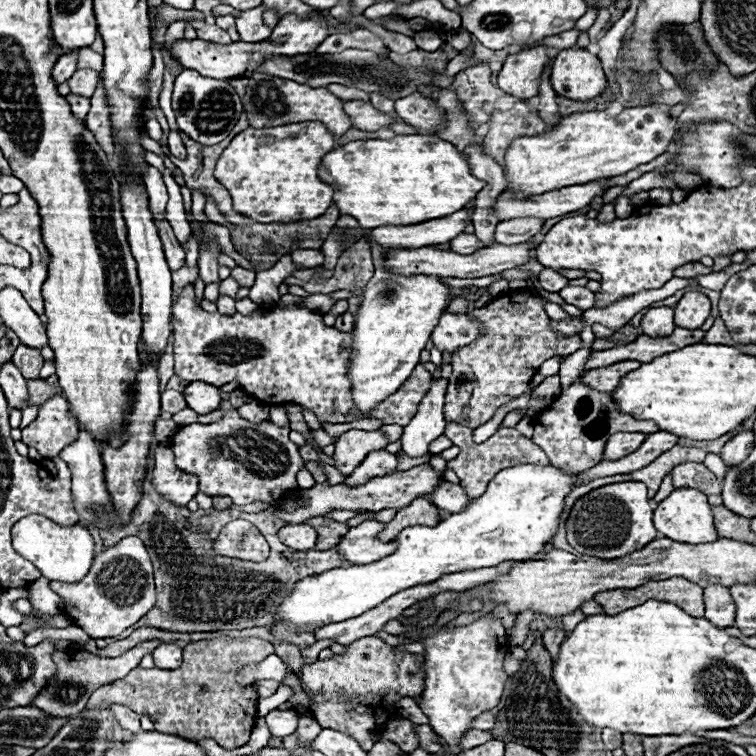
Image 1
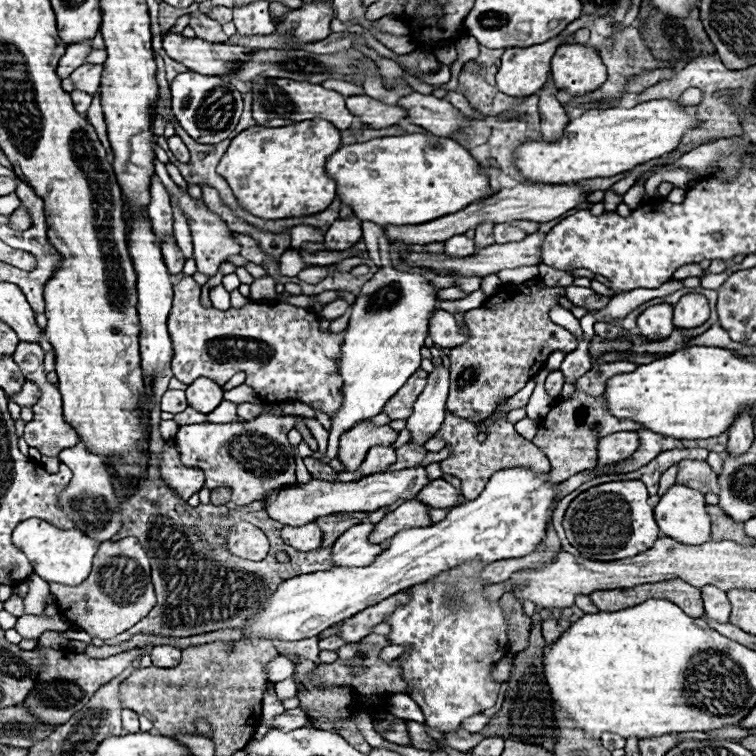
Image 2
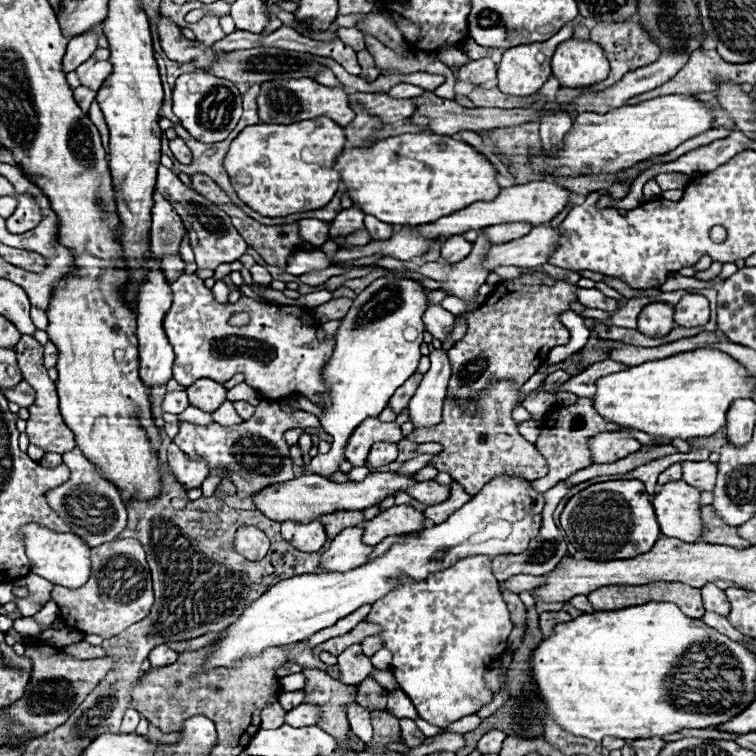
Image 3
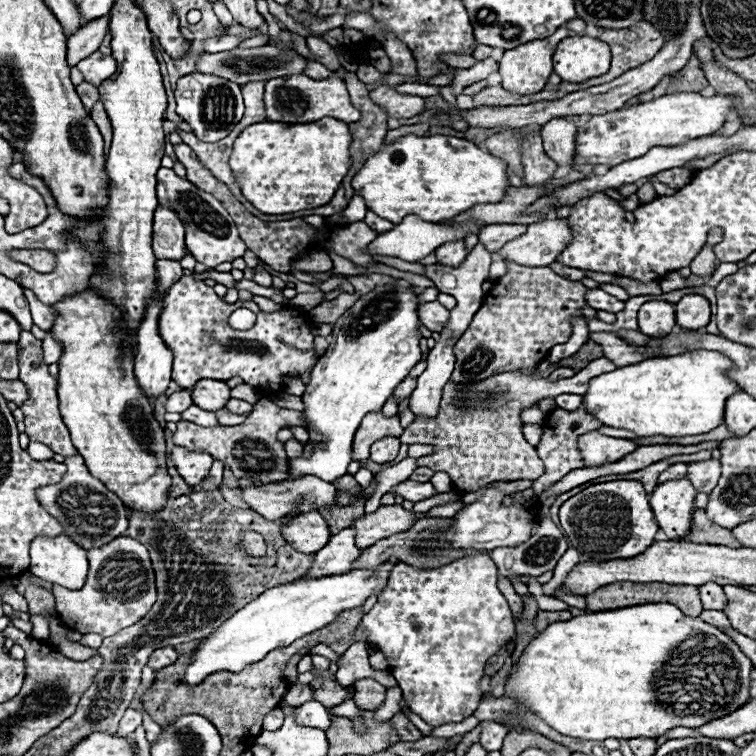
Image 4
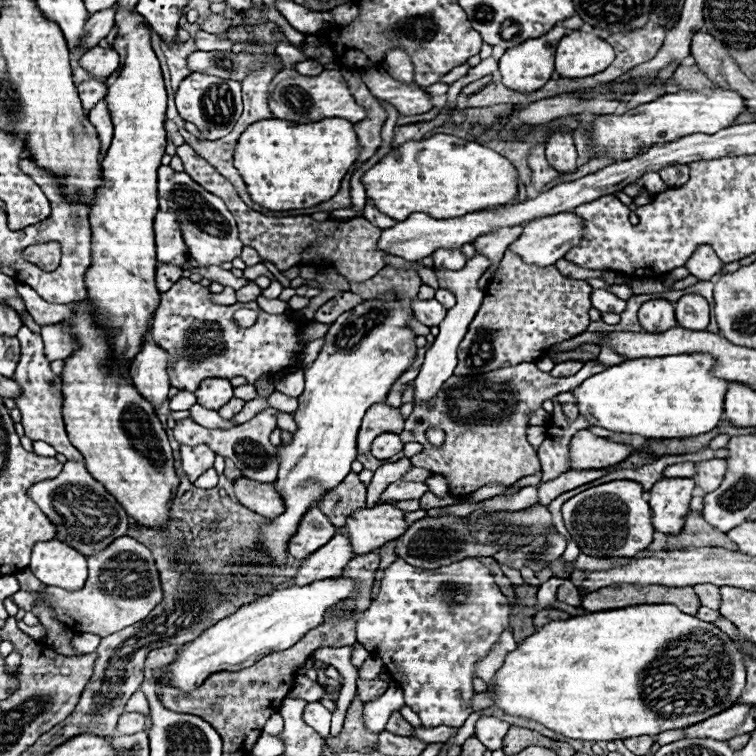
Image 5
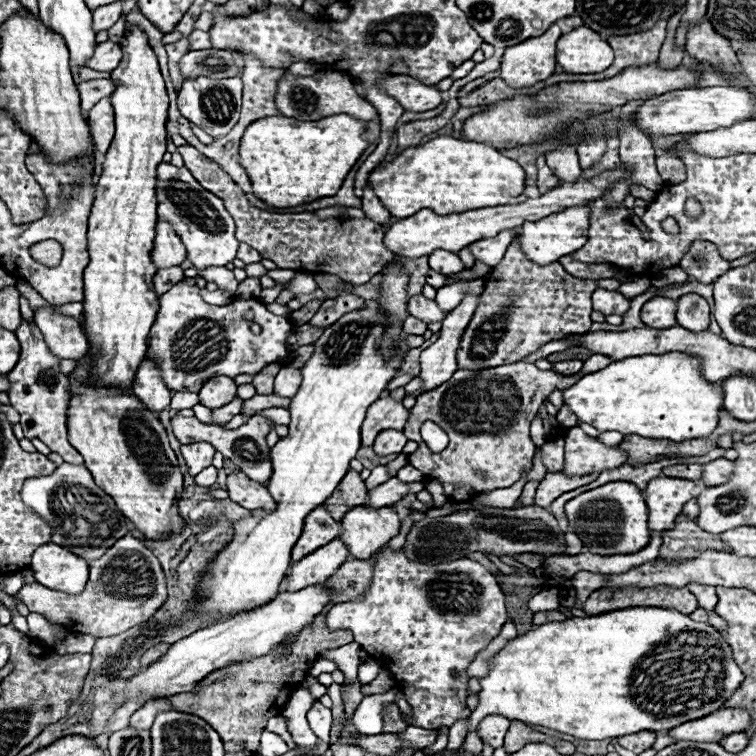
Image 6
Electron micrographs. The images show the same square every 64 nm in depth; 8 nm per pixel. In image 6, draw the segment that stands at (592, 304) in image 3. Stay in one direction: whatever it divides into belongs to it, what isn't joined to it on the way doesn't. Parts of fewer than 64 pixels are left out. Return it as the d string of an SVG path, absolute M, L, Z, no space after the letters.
M594 290L592 294L592 304L594 304L594 310L602 312L602 314L624 314L628 308L630 308L630 300L624 298L622 294L618 292L610 292L610 290Z

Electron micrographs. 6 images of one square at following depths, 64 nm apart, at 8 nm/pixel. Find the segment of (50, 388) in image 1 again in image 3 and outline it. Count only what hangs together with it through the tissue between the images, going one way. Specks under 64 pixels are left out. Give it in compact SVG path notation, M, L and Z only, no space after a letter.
M20 382L16 388L2 390L2 392L10 402L18 404L20 408L30 408L32 402L34 402L34 396L36 396L36 392L32 390L32 386L28 382Z

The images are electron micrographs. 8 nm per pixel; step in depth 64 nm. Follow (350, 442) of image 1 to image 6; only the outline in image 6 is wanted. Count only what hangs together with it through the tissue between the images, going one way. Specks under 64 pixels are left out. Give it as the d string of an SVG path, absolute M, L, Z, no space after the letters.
M390 396L376 400L368 408L362 424L362 446L372 446L376 434L382 430L402 430L406 418L408 410L402 406L402 402L394 402Z

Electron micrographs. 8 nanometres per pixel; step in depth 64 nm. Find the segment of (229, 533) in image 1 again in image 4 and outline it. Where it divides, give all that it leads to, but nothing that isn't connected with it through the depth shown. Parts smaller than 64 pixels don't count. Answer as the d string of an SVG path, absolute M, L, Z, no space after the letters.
M246 530L246 532L242 532L242 548L244 548L246 554L258 558L258 556L264 556L266 542L264 542L262 534L252 532L252 530Z

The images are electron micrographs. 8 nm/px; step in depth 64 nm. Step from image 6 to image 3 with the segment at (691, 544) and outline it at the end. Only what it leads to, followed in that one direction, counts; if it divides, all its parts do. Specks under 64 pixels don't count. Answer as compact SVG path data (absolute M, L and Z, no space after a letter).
M702 506L700 514L702 514L702 520L706 524L702 540L706 540L710 544L730 544L736 548L752 546L748 540L738 536L738 526L728 526L726 522L722 522L722 518L716 518L718 514L712 506Z

